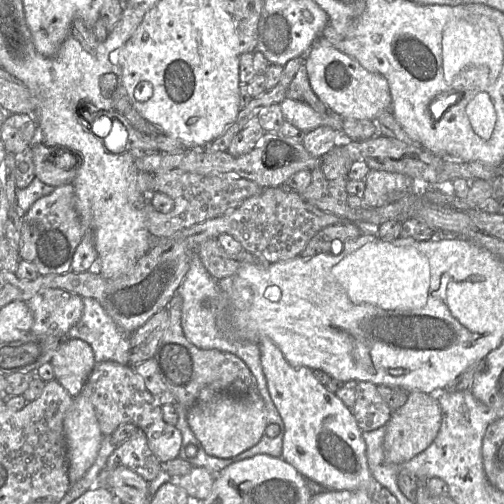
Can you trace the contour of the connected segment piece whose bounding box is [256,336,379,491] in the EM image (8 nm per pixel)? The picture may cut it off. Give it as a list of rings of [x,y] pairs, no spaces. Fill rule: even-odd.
[[[267,336],[256,340],[260,350],[260,362],[271,399],[282,419],[284,435],[281,458],[293,466],[306,480],[320,484],[325,490],[354,491],[357,489],[377,490],[368,468],[366,445],[351,409],[328,391],[307,367],[292,367],[280,349]]]

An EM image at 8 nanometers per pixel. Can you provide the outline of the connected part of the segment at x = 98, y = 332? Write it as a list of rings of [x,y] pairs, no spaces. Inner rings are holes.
[[[83,298],[80,320],[69,330],[66,338],[80,339],[88,343],[95,362],[113,361],[129,365],[130,335],[121,330],[93,298]]]

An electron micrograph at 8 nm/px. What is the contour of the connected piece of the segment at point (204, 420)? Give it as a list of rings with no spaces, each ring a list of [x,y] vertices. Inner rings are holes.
[[[204,388],[196,403],[187,411],[186,420],[205,452],[223,459],[235,457],[255,446],[267,426],[264,401],[257,391],[236,395]]]

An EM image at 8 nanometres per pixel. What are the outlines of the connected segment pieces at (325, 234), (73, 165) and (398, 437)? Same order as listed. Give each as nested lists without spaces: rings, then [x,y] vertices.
[[[344,222],[327,226],[312,237],[300,256],[308,258],[322,253],[337,255],[342,250],[343,243],[361,235],[356,223]]]
[[[41,141],[31,145],[35,178],[58,187],[72,184],[76,176],[78,158],[71,151],[57,146],[47,146]]]
[[[409,392],[406,402],[386,424],[383,454],[386,463],[402,464],[424,451],[436,437],[442,421],[438,400],[423,392]]]

